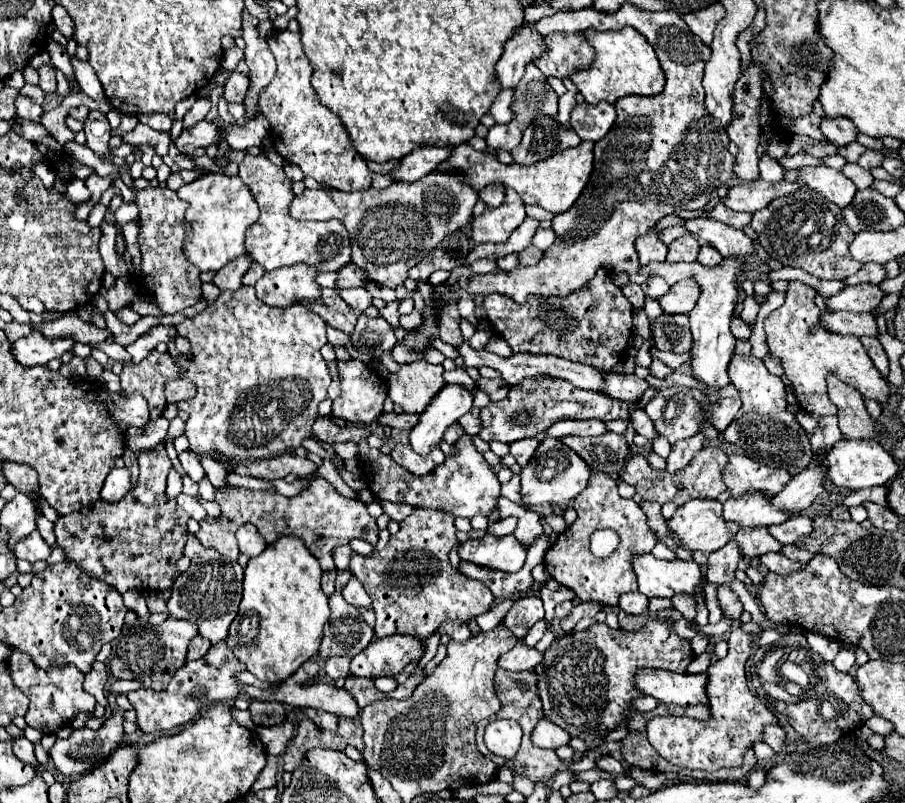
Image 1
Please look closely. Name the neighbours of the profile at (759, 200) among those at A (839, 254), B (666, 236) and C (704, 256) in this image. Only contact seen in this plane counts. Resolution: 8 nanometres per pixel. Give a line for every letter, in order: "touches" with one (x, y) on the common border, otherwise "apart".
A: touches (776, 198)
B: apart
C: apart

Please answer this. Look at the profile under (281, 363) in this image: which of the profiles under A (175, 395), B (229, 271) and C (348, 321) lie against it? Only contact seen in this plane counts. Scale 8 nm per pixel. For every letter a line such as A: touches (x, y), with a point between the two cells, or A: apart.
A: touches (194, 387)
B: touches (231, 289)
C: touches (316, 314)

